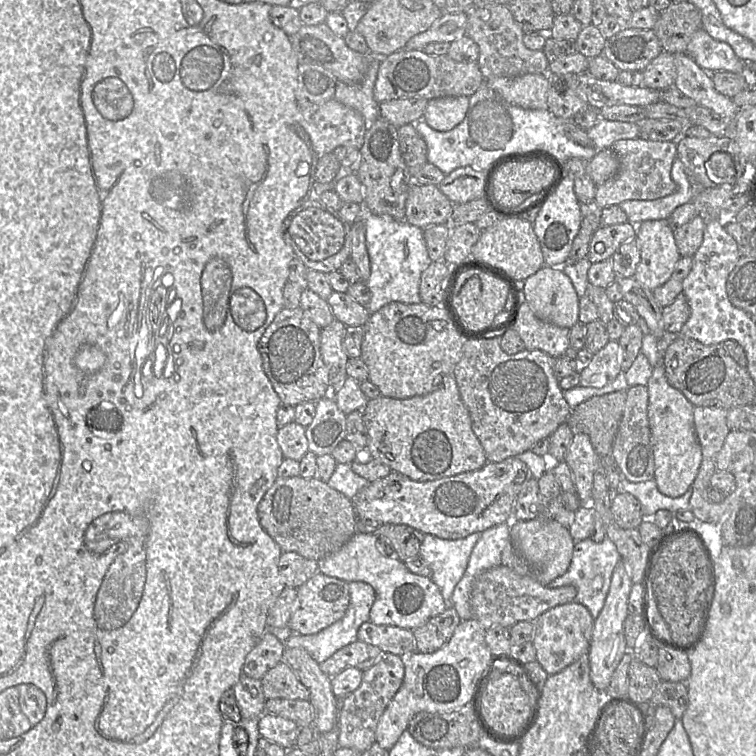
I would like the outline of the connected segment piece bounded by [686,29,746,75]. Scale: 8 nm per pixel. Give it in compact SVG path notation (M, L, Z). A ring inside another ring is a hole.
M704 29L694 33L686 54L704 71L726 71L745 75L746 63L736 56L728 44L713 39Z

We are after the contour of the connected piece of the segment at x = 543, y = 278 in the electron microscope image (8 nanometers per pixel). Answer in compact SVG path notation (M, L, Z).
M544 265L523 281L523 296L533 314L540 320L559 327L571 328L579 322L579 299L570 278L561 267Z

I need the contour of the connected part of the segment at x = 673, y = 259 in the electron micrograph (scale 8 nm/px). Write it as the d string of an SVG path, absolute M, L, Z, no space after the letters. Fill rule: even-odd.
M667 219L646 220L633 225L640 249L640 262L633 278L653 291L670 278L681 258L674 230Z

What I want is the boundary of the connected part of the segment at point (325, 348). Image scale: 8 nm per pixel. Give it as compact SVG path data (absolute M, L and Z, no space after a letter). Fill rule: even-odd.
M334 320L330 325L321 329L320 351L329 371L332 388L340 387L348 377L346 365L349 356L343 349L345 329L346 326L338 320Z

